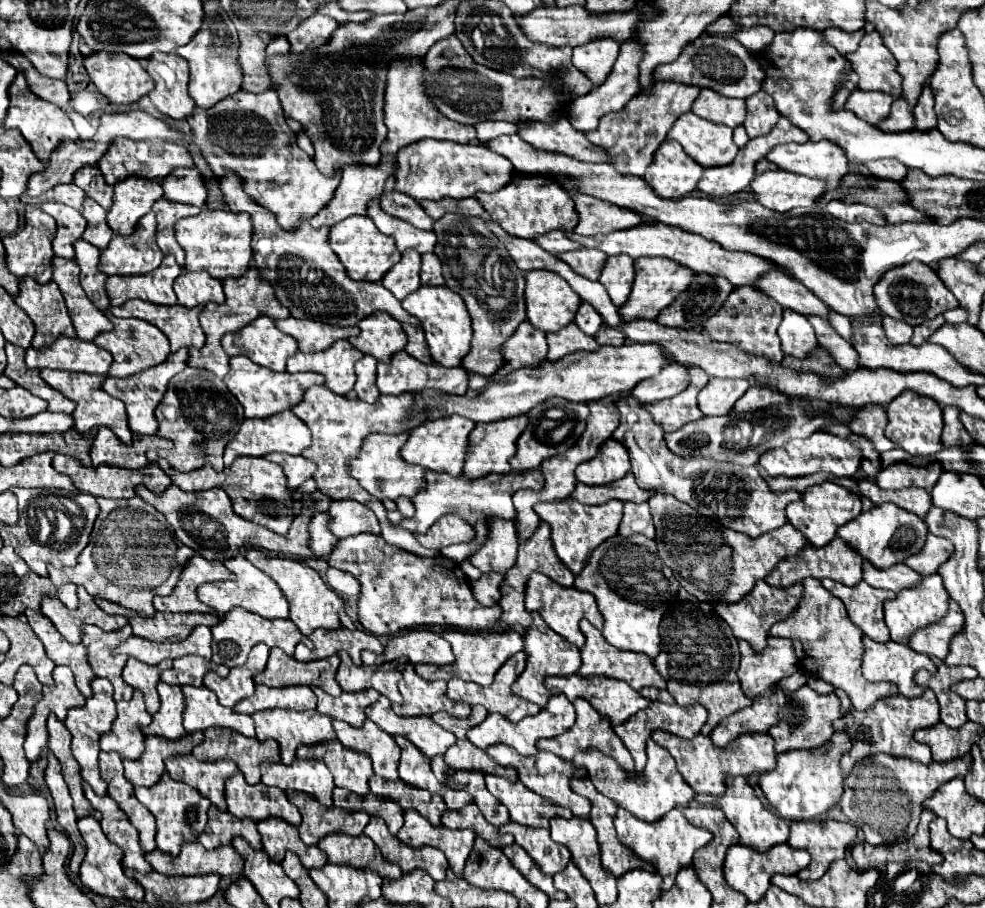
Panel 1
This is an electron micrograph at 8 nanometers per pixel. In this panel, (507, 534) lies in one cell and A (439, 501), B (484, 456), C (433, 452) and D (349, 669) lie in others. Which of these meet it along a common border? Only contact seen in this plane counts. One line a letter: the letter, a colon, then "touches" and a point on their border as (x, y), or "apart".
A: touches (486, 531)
B: apart
C: apart
D: apart

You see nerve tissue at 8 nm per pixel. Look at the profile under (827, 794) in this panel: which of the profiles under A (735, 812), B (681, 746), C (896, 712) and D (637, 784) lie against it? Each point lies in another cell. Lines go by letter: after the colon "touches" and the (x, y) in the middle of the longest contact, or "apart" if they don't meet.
A: touches (780, 816)
B: touches (773, 769)
C: touches (841, 757)
D: apart

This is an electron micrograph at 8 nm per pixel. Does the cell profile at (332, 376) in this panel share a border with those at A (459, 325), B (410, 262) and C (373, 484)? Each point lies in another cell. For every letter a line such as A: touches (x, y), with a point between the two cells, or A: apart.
A: apart
B: apart
C: apart

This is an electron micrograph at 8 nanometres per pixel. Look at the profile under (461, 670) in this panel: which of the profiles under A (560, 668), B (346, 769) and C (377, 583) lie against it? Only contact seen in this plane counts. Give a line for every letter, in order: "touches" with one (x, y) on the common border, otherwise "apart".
A: touches (523, 642)
B: apart
C: touches (470, 631)

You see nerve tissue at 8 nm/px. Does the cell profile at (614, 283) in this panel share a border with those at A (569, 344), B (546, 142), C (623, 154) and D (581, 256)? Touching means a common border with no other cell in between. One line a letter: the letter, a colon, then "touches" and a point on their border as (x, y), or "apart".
A: apart
B: apart
C: apart
D: touches (602, 268)

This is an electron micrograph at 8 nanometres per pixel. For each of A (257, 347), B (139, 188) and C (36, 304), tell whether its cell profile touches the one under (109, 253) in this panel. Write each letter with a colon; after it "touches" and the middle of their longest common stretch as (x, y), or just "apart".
A: apart
B: touches (134, 228)
C: apart

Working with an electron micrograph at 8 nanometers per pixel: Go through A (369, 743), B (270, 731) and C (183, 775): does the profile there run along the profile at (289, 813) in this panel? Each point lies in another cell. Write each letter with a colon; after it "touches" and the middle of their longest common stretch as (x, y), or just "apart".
A: apart
B: apart
C: touches (224, 790)

